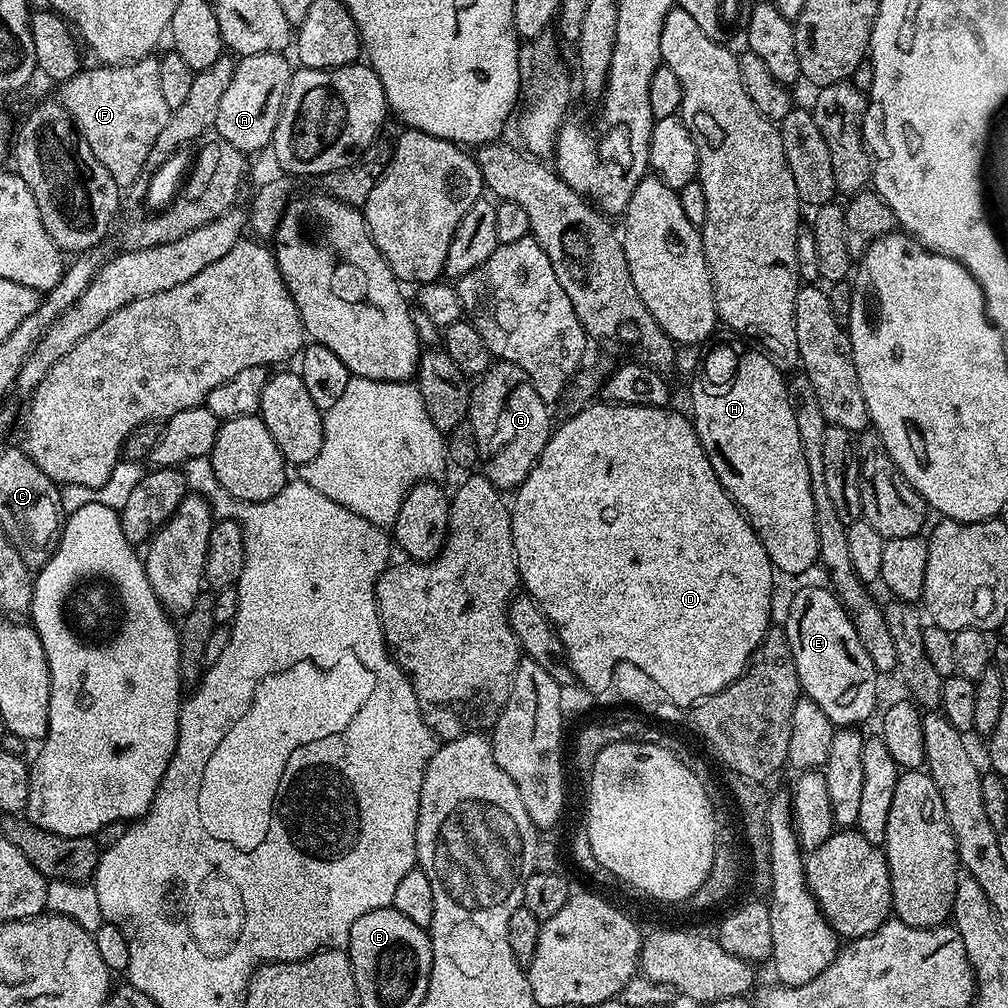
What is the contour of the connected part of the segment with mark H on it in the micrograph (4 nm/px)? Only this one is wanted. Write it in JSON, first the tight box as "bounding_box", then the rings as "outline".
{"bounding_box":[692,339,820,576],"outline":[[[732,339],[736,340],[714,345],[700,360],[700,369],[692,380],[692,426],[702,442],[702,450],[706,450],[706,458],[710,458],[710,466],[714,466],[714,474],[758,534],[773,569],[788,576],[800,576],[817,567],[820,543],[810,470],[794,422],[788,380],[767,352],[743,339]]]}

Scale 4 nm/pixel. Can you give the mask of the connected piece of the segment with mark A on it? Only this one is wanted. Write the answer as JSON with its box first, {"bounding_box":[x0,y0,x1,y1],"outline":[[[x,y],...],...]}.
{"bounding_box":[214,52,294,152],"outline":[[[263,52],[241,56],[236,60],[234,78],[230,78],[230,86],[226,86],[218,106],[214,132],[215,135],[226,138],[226,142],[230,142],[230,146],[240,152],[260,152],[271,145],[294,71],[293,65],[288,65],[286,57],[278,52]]]}

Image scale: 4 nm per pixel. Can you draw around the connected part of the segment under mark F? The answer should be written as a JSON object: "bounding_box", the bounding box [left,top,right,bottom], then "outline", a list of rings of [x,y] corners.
{"bounding_box":[59,55,170,186],"outline":[[[155,55],[143,56],[141,60],[135,60],[133,64],[109,64],[107,66],[85,67],[78,75],[59,85],[59,103],[72,115],[76,121],[76,128],[80,131],[80,137],[94,150],[94,158],[106,166],[110,178],[121,186],[127,186],[134,182],[144,171],[146,154],[150,154],[150,146],[158,142],[158,134],[162,134],[162,126],[166,126],[170,115],[170,109],[162,98],[162,89],[158,79],[159,59]]]}

